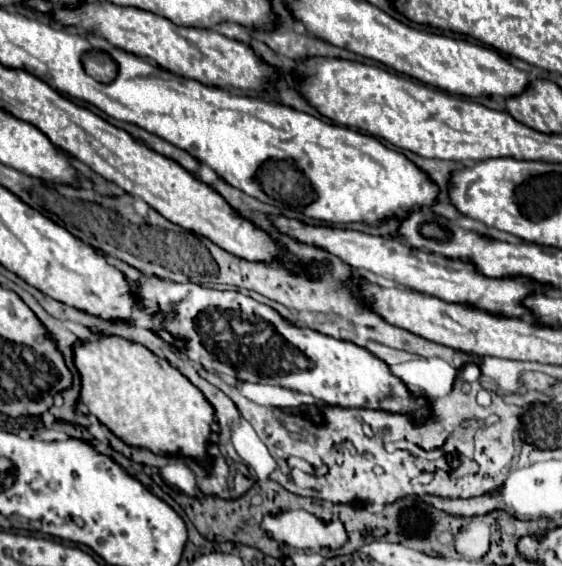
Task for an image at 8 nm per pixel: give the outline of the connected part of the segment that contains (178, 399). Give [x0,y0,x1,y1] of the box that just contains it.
[72,331,214,463]

